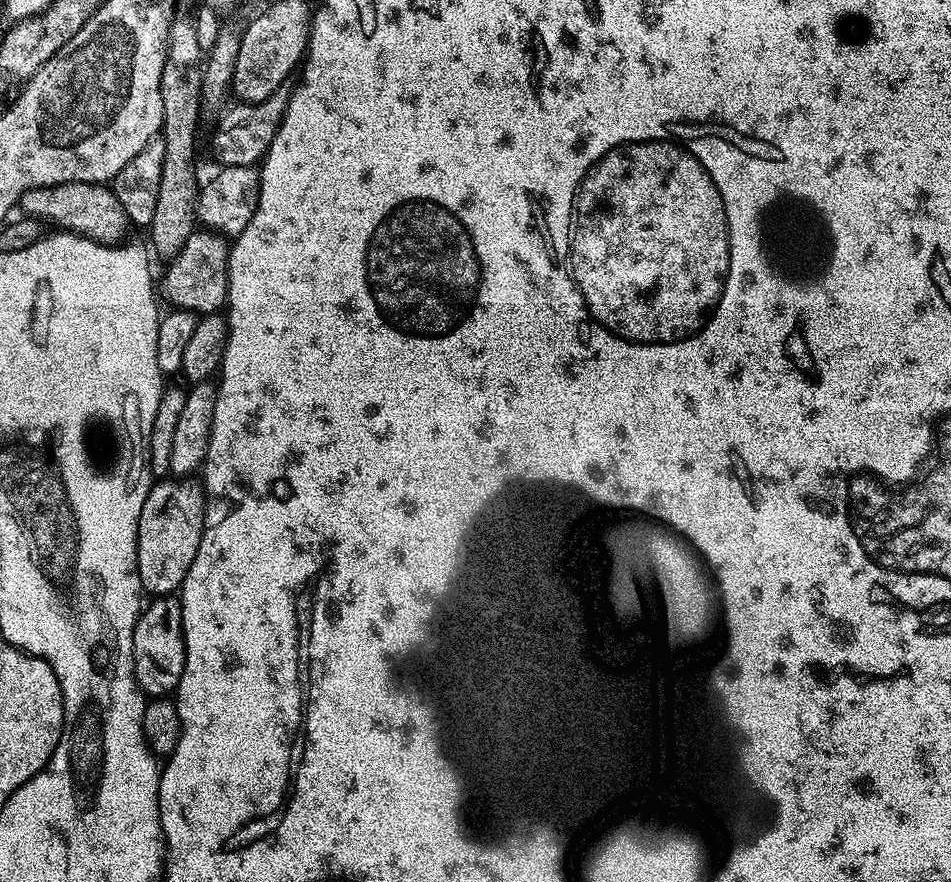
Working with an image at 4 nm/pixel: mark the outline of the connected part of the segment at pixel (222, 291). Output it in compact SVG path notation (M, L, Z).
M207 230L193 232L179 254L167 261L168 269L160 280L159 295L164 295L172 303L169 305L181 312L219 313L228 298L228 249L225 239L215 233Z

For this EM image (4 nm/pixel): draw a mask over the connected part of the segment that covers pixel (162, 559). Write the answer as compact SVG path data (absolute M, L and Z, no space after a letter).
M172 478L153 483L152 488L148 491L146 502L142 506L142 514L138 518L135 573L140 577L141 589L145 593L152 592L153 597L173 595L183 584L186 574L194 562L194 554L198 554L198 542L204 533L204 502L206 497L199 483L188 483L192 482L177 482Z

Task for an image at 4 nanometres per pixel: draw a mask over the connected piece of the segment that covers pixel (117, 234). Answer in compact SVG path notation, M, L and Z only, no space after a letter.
M66 182L54 186L31 188L20 195L19 211L25 217L40 221L41 225L53 224L53 229L69 234L79 234L102 244L116 244L125 239L124 231L130 228L126 214L111 187L86 182Z

